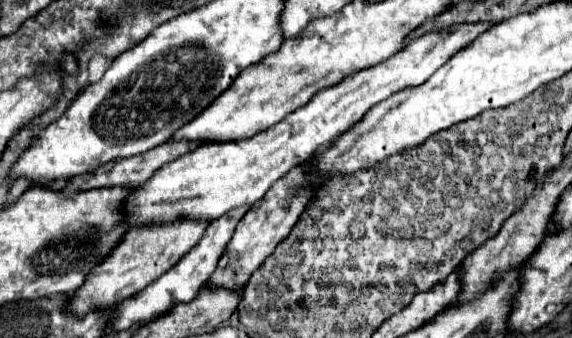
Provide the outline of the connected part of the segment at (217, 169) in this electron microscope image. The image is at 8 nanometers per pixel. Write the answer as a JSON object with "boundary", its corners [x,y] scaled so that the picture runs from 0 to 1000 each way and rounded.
{"boundary":[[[848,59],[753,89],[673,183],[617,213],[586,254],[554,272],[537,314],[502,337],[491,361],[467,379],[463,391],[453,391],[435,414],[358,426],[302,479],[292,479],[281,503],[274,503],[274,515],[267,515],[267,527],[260,527],[260,538],[253,538],[253,550],[233,562],[219,598],[229,669],[302,657],[309,645],[376,651],[404,615],[442,609],[491,521],[498,521],[512,491],[544,467],[561,438],[572,444],[575,420],[621,373],[642,337],[642,325],[677,296],[691,272],[736,254],[792,160],[799,160],[799,148],[820,136],[834,107],[865,71],[869,65],[862,59]]]}

